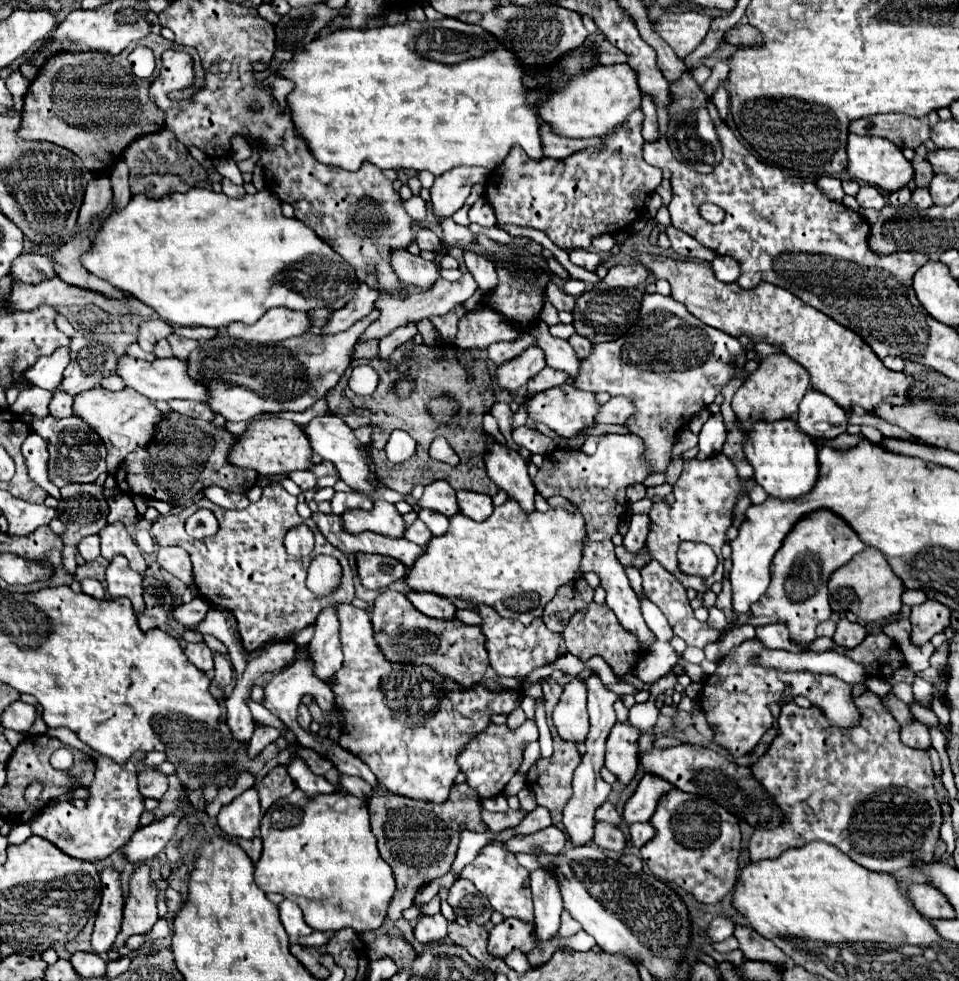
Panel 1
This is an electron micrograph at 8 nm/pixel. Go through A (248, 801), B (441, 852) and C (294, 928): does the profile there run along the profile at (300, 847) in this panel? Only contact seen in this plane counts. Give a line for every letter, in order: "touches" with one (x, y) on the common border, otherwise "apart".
A: touches (259, 824)
B: touches (383, 860)
C: touches (300, 911)

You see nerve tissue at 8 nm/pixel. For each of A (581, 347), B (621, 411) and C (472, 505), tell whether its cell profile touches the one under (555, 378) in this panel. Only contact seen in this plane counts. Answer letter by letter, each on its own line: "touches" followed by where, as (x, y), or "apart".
A: apart
B: apart
C: apart

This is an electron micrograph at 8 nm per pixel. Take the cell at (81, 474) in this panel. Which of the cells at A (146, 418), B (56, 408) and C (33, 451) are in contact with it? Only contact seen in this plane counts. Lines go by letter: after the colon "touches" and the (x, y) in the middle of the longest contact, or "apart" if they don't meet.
A: touches (98, 437)
B: touches (59, 418)
C: touches (48, 456)

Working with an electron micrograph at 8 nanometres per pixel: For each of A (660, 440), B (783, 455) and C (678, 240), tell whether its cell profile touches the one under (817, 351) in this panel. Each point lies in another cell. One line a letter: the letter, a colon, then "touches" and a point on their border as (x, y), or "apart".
A: touches (702, 321)
B: apart
C: touches (691, 259)

